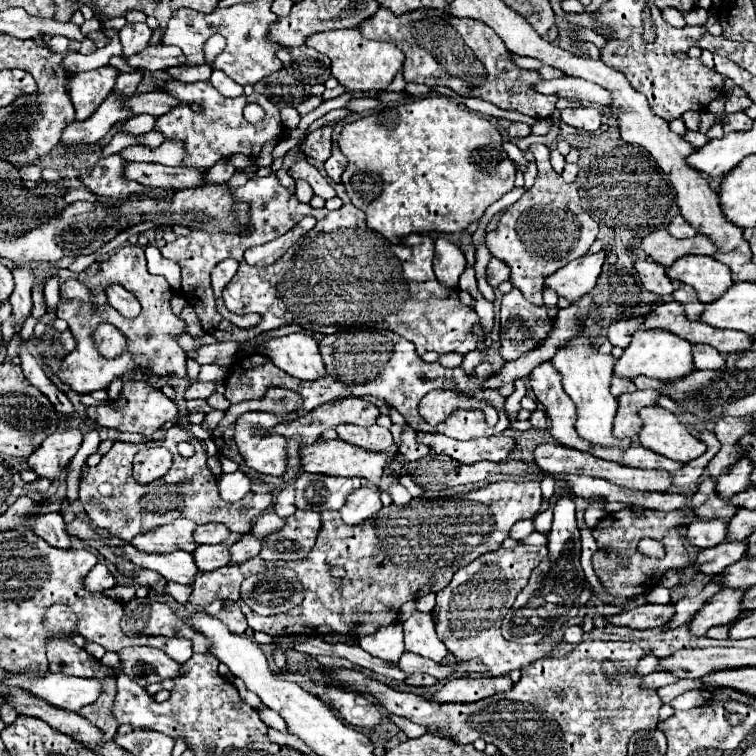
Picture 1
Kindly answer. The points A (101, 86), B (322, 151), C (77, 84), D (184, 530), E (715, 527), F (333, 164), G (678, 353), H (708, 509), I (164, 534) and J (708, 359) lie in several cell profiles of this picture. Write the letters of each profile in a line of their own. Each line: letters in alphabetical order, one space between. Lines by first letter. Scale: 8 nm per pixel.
A C
B
D I
E
F
G
H
J

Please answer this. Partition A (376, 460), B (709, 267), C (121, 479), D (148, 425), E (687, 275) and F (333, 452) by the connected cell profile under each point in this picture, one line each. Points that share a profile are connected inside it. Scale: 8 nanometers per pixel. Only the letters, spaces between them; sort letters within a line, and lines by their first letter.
A F
B E
C
D

